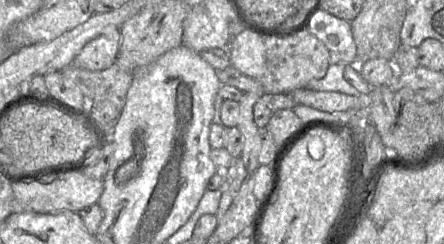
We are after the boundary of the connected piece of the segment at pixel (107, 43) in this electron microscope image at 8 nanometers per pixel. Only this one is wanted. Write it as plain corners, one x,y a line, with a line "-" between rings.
107,27
102,34
88,42
74,58
73,65
89,71
101,71
109,68
117,61
121,34
119,27

